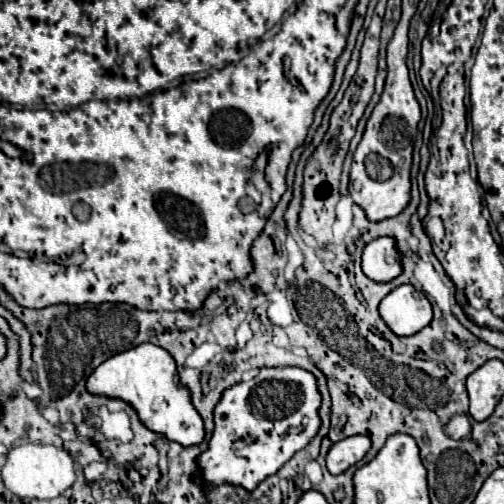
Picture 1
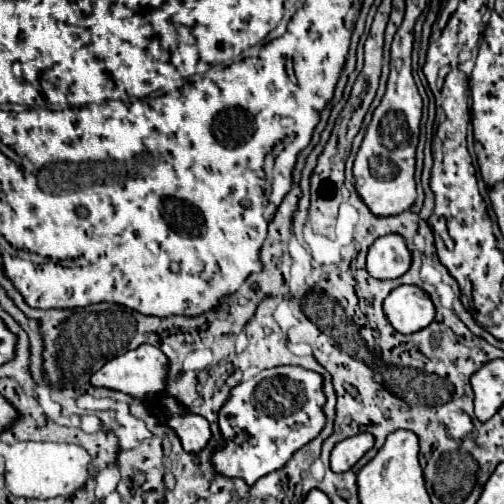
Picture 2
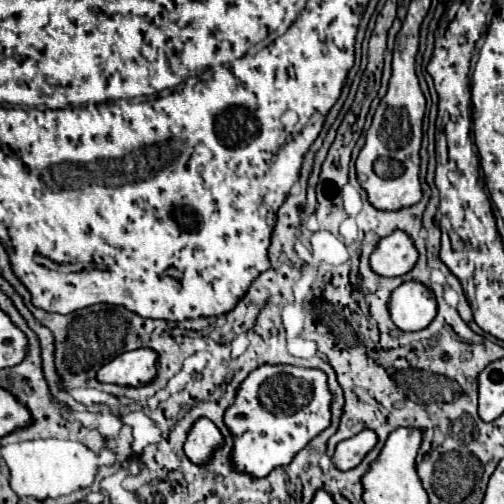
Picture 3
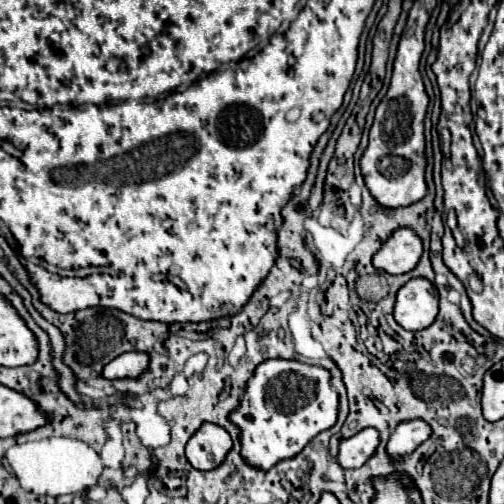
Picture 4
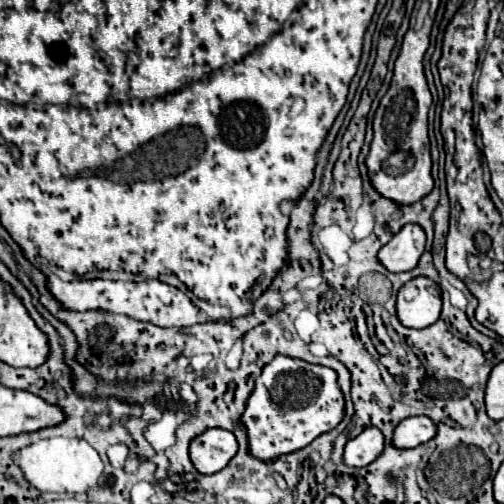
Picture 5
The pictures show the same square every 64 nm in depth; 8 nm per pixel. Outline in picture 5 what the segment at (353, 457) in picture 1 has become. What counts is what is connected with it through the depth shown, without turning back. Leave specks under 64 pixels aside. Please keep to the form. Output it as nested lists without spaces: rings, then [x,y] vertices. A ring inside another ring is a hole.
[[[366,428],[362,434],[356,438],[348,440],[344,446],[344,464],[352,468],[362,468],[368,466],[376,456],[380,456],[384,448],[384,436],[378,428]]]

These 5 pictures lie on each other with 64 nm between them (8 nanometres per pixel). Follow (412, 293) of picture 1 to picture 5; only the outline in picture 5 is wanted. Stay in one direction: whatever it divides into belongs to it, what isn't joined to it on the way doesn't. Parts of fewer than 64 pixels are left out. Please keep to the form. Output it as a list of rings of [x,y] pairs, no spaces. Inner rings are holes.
[[[412,278],[398,292],[398,320],[406,328],[426,328],[440,318],[440,288],[430,278]]]

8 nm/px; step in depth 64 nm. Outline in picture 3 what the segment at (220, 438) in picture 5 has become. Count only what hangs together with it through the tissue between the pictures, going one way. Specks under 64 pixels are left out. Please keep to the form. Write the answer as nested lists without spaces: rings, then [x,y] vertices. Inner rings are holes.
[[[198,418],[186,436],[184,452],[194,464],[204,464],[218,446],[222,446],[220,430],[208,418]]]

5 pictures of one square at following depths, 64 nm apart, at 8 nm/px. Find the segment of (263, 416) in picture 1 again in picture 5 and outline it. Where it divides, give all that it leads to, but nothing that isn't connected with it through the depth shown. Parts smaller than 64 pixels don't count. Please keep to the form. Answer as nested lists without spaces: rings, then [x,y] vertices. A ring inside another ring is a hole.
[[[276,356],[268,362],[254,380],[254,390],[240,416],[248,434],[248,452],[262,462],[274,462],[282,454],[296,452],[320,434],[336,428],[344,418],[344,396],[336,378],[336,372],[326,366],[308,364],[290,356]]]

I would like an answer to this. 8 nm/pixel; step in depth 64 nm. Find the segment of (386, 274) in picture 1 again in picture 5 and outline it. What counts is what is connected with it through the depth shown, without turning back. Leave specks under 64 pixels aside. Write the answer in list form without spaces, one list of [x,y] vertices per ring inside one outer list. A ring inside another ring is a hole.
[[[406,224],[386,246],[378,252],[378,262],[388,272],[408,272],[416,268],[424,252],[426,234],[416,224]]]

